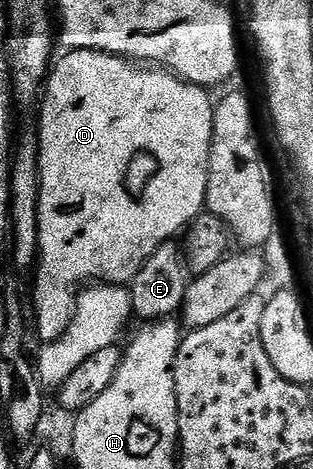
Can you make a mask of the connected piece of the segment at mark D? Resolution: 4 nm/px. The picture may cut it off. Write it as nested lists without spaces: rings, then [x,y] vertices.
[[[82,49],[81,51],[68,51],[64,56],[55,60],[54,66],[49,70],[48,78],[44,84],[42,98],[38,104],[38,112],[40,111],[40,123],[38,122],[38,130],[40,132],[40,200],[38,201],[38,241],[40,242],[40,257],[34,268],[36,274],[36,288],[33,289],[32,295],[36,298],[36,327],[34,323],[34,331],[40,334],[39,342],[56,343],[62,337],[62,333],[66,333],[66,329],[70,325],[70,321],[74,317],[74,309],[76,308],[76,296],[81,285],[88,285],[95,281],[97,284],[110,283],[113,285],[128,285],[132,279],[142,269],[142,265],[150,256],[155,253],[164,243],[175,240],[176,234],[180,230],[183,232],[199,215],[205,210],[206,189],[208,188],[208,162],[212,156],[212,113],[214,110],[214,99],[211,99],[209,92],[205,88],[187,83],[180,76],[172,74],[171,71],[160,65],[145,65],[140,61],[125,59],[123,55],[111,55],[105,51],[91,51],[90,49]]]

